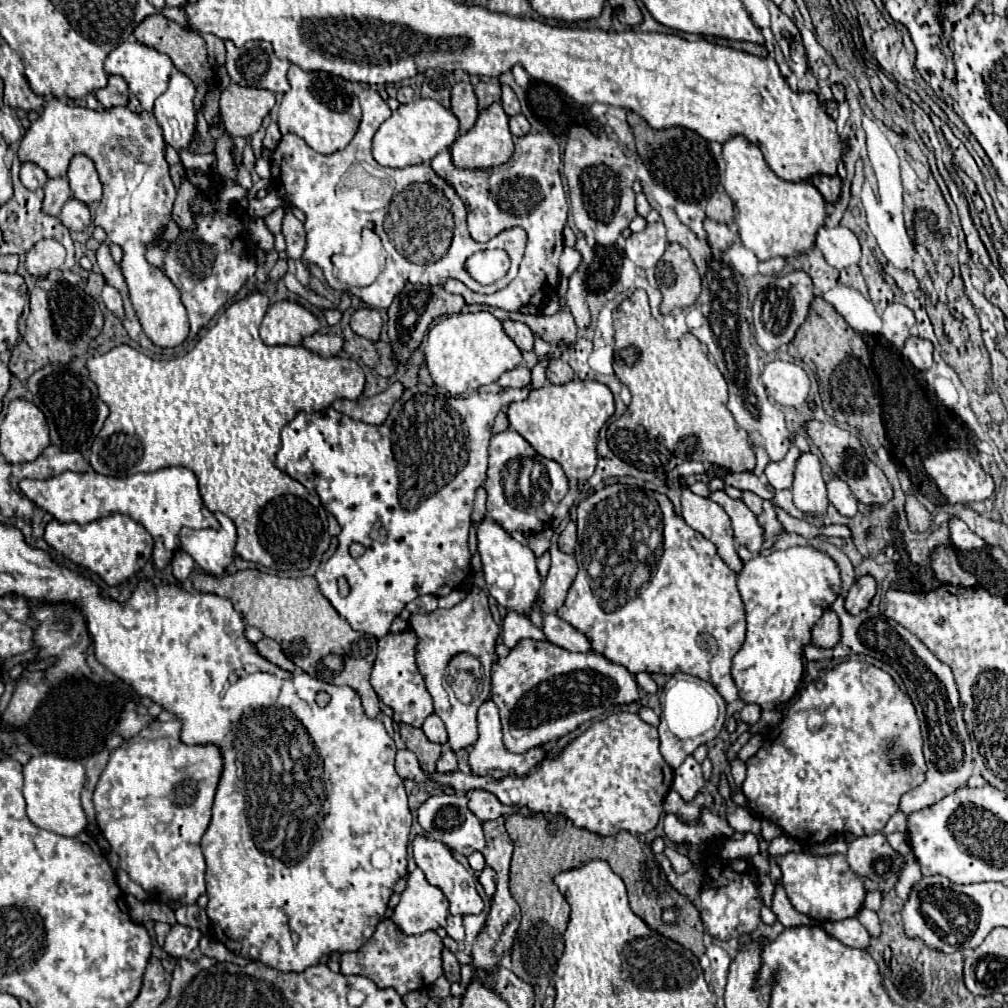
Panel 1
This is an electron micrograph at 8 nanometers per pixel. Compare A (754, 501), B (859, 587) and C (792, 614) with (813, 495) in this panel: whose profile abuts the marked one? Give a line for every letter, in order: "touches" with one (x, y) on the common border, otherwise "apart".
A: apart
B: apart
C: apart

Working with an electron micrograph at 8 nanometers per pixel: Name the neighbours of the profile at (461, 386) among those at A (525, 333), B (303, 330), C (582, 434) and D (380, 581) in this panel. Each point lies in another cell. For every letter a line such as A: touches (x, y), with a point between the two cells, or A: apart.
A: touches (509, 337)
B: apart
C: apart
D: touches (458, 395)

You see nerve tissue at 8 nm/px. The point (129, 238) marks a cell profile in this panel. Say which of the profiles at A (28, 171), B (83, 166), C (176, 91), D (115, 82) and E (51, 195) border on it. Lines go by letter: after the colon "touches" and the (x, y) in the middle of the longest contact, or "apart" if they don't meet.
A: touches (38, 167)
B: touches (94, 165)
C: touches (160, 127)
D: touches (115, 107)
E: touches (58, 176)

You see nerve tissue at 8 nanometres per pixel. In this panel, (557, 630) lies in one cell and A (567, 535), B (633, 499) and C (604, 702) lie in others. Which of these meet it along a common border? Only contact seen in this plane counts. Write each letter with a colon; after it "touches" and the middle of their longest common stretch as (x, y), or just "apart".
A: apart
B: touches (576, 629)
C: touches (567, 649)

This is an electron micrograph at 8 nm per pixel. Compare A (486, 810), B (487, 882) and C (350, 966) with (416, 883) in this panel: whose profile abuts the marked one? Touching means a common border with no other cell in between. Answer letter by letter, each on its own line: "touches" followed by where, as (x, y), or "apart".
A: apart
B: apart
C: touches (405, 933)

